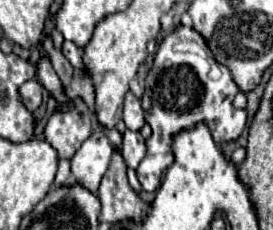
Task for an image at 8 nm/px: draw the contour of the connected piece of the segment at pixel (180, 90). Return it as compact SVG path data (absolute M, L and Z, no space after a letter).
M177 25L159 45L157 53L155 53L155 63L147 75L147 85L145 85L145 93L141 97L143 101L143 109L145 109L145 121L151 125L153 133L147 139L147 155L143 157L143 161L137 167L137 179L141 183L141 187L145 191L155 191L161 183L163 171L173 163L173 151L171 151L171 137L181 131L181 129L189 129L191 125L195 125L197 121L207 121L213 133L213 139L217 143L221 141L235 141L247 123L247 111L245 109L235 109L233 107L233 99L239 93L237 85L231 79L231 73L227 71L225 65L219 65L213 57L213 53L209 51L205 39L201 33L197 33L193 27L185 27L185 25Z

